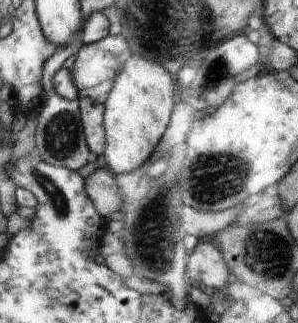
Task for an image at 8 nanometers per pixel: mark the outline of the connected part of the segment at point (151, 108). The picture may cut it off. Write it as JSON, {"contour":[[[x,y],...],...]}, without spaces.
{"contour":[[[137,54],[126,59],[104,103],[104,131],[108,135],[108,146],[103,159],[104,165],[115,175],[130,174],[152,157],[169,127],[175,105],[181,103],[178,89],[177,75],[167,73],[161,65],[141,59]]]}

